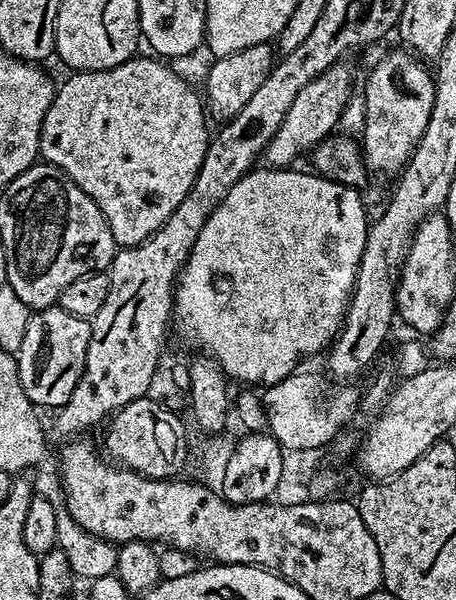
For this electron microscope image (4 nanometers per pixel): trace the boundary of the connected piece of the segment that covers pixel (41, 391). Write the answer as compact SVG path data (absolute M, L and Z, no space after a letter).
M57 304L30 315L17 361L21 388L33 405L37 408L58 408L64 406L69 396L73 396L73 388L77 388L77 380L81 380L81 372L85 372L90 335L91 323L88 319L73 316Z

